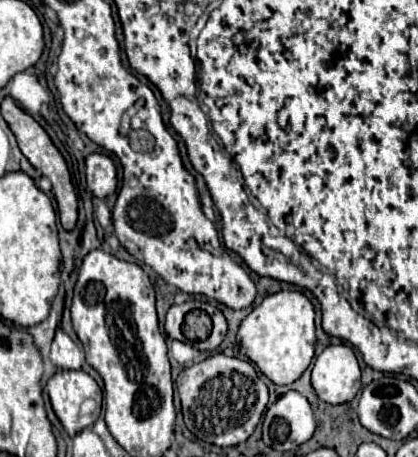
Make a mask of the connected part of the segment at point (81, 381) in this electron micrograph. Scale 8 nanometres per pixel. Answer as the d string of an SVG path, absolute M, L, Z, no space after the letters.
M57 371L45 385L51 407L57 415L57 419L61 421L63 429L67 431L69 437L77 435L79 431L83 431L85 427L91 427L101 411L101 389L99 385L93 381L93 377L89 377L85 371Z

